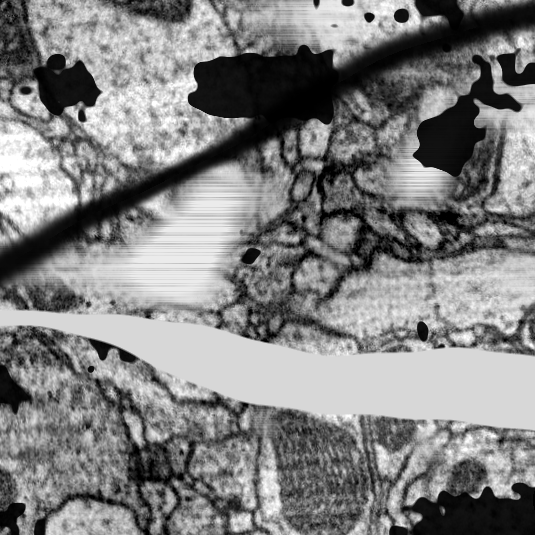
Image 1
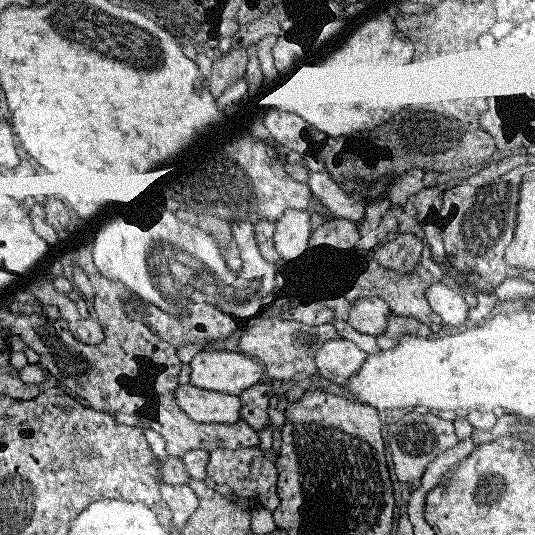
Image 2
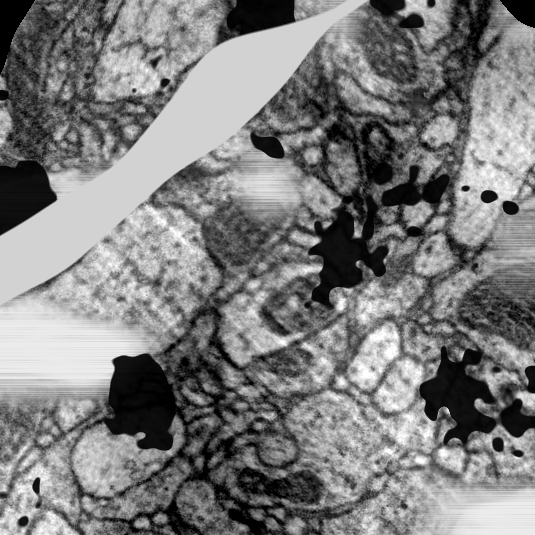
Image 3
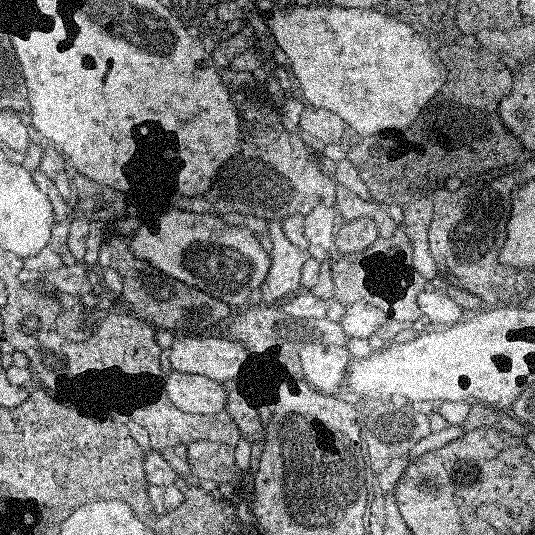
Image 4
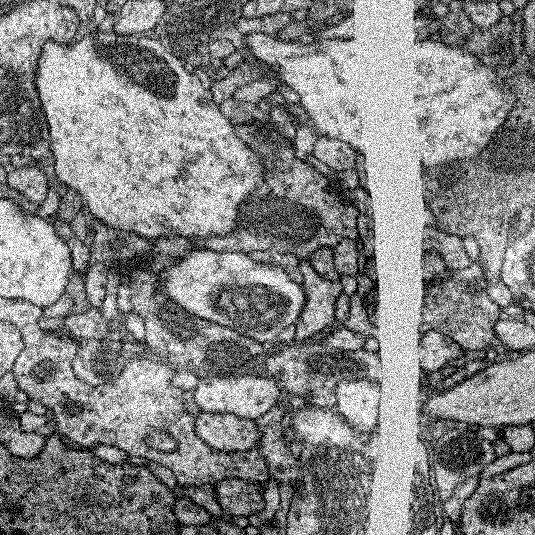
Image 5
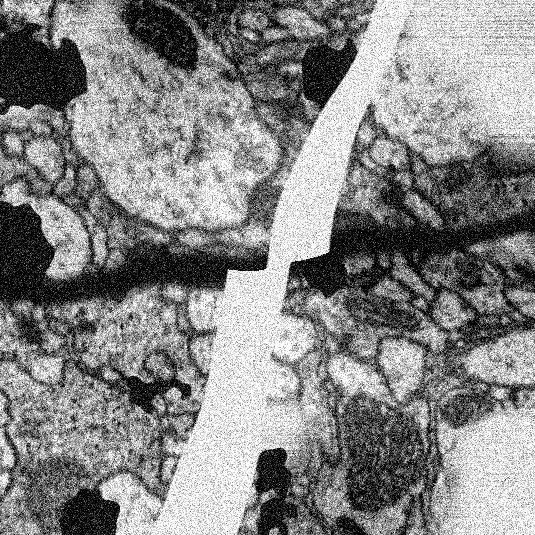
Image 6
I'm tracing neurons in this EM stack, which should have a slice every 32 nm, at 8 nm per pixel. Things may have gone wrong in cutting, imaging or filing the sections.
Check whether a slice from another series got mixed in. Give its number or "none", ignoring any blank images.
none

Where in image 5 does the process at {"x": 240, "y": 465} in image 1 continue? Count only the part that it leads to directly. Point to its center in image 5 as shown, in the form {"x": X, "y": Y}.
{"x": 237, "y": 498}

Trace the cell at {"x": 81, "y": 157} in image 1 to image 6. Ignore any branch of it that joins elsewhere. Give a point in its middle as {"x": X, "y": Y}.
{"x": 87, "y": 180}

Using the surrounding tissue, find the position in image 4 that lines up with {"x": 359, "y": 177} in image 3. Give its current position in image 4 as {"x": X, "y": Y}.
{"x": 356, "y": 250}

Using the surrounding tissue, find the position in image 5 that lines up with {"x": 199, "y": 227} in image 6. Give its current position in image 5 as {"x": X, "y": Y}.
{"x": 192, "y": 237}

